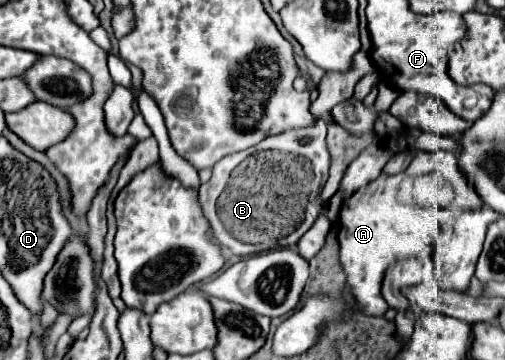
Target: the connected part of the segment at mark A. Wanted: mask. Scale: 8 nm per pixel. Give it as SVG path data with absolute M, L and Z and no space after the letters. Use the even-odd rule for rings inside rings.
M417 150L417 152L415 152L415 158L413 158L413 162L411 162L411 164L409 164L409 168L407 168L407 170L405 170L405 172L401 172L401 174L395 174L395 176L389 176L389 174L385 174L385 172L381 172L381 174L379 174L379 180L375 180L375 182L369 182L369 184L367 184L367 186L363 186L363 188L359 188L359 190L357 190L357 192L353 192L353 194L351 194L351 196L349 196L349 198L347 198L347 200L345 200L345 204L343 204L343 208L341 208L341 214L339 214L339 234L337 234L337 238L339 238L339 260L341 260L341 268L343 268L343 272L345 272L345 276L347 276L347 286L349 286L349 294L351 294L351 296L353 296L353 300L355 300L355 308L357 308L357 312L361 312L361 314L367 314L367 316L383 316L383 314L385 314L385 310L387 310L387 302L385 302L385 300L383 300L383 296L381 296L381 276L385 276L385 268L389 268L389 264L393 264L393 260L399 260L399 258L401 258L401 256L417 256L417 258L421 258L421 260L425 260L425 258L427 258L427 256L429 256L429 254L433 254L433 246L435 246L435 242L437 242L437 240L439 240L439 236L443 236L443 238L445 238L445 236L451 236L451 232L453 232L453 220L455 220L455 218L457 218L457 216L459 216L459 214L461 214L461 212L463 212L463 210L465 210L465 208L481 208L481 206L483 206L483 204L481 204L481 198L479 198L479 196L477 196L477 192L473 192L473 188L469 188L469 184L467 184L467 182L465 182L465 176L461 176L461 170L459 170L459 168L457 168L457 156L455 156L455 154L453 154L453 152L443 152L443 150L437 150L437 152L421 152L421 150ZM423 174L443 174L443 180L445 180L445 182L449 182L449 181L448 181L448 180L446 180L446 178L451 178L451 186L455 186L455 190L454 190L454 188L453 188L453 198L451 198L451 204L449 204L449 206L447 206L447 208L439 208L439 206L435 206L435 208L419 208L419 206L417 206L417 204L413 204L413 188L415 188L415 178L417 178L417 176L423 176ZM401 184L404 184L404 185L405 185L405 186L406 186L406 188L407 188L407 189L410 189L410 191L411 191L411 192L410 192L410 193L411 193L411 197L410 197L410 199L409 199L409 200L408 200L408 201L407 201L407 202L401 202L401 200L399 200L399 192L401 192Z

